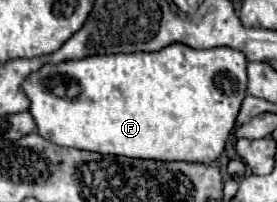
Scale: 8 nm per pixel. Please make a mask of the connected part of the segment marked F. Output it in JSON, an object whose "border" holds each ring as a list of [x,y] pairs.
{"border":[[[169,44],[157,52],[131,52],[131,54],[103,54],[103,56],[85,56],[81,60],[65,60],[59,64],[43,64],[37,72],[31,72],[23,84],[21,92],[29,98],[29,112],[37,124],[37,132],[53,140],[59,146],[71,146],[79,150],[91,150],[99,154],[115,154],[115,156],[129,156],[129,158],[161,158],[161,160],[177,160],[189,158],[189,162],[215,162],[225,148],[229,134],[233,132],[235,118],[239,114],[239,106],[245,94],[245,70],[247,60],[239,50],[233,48],[209,48],[209,50],[195,50],[187,44]]]}

